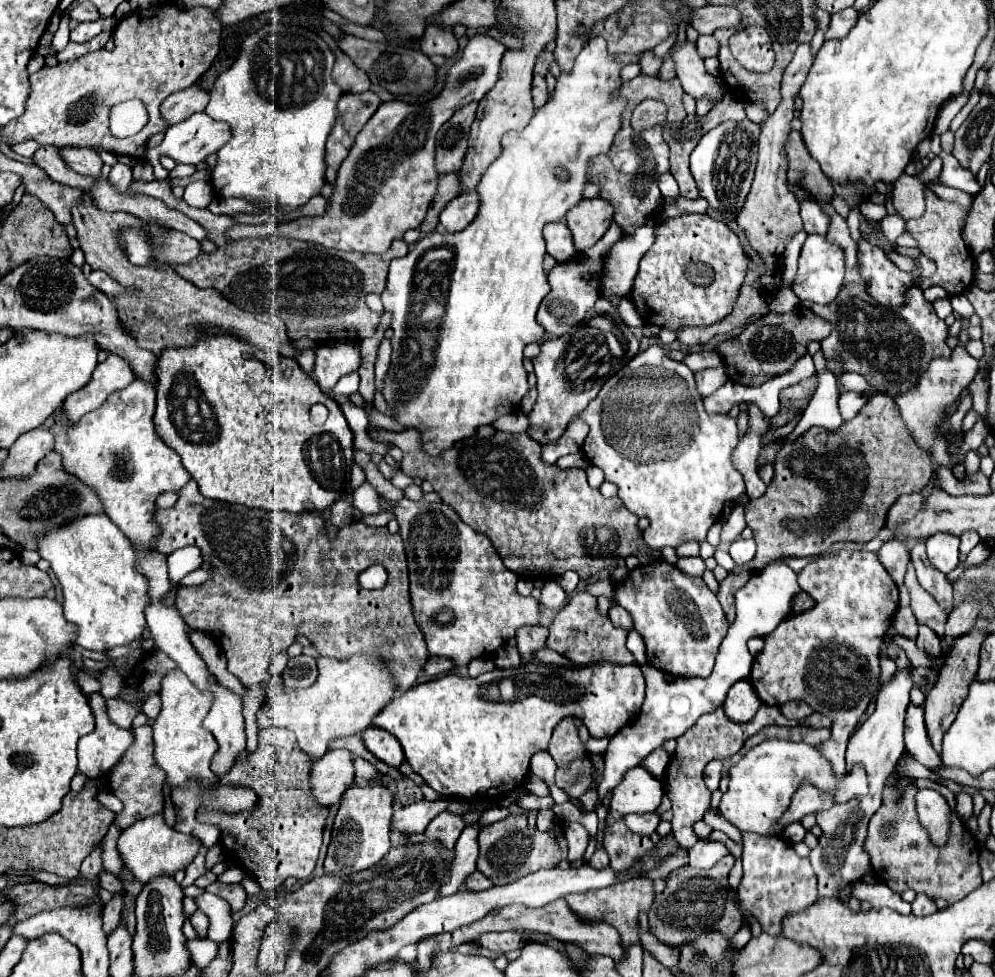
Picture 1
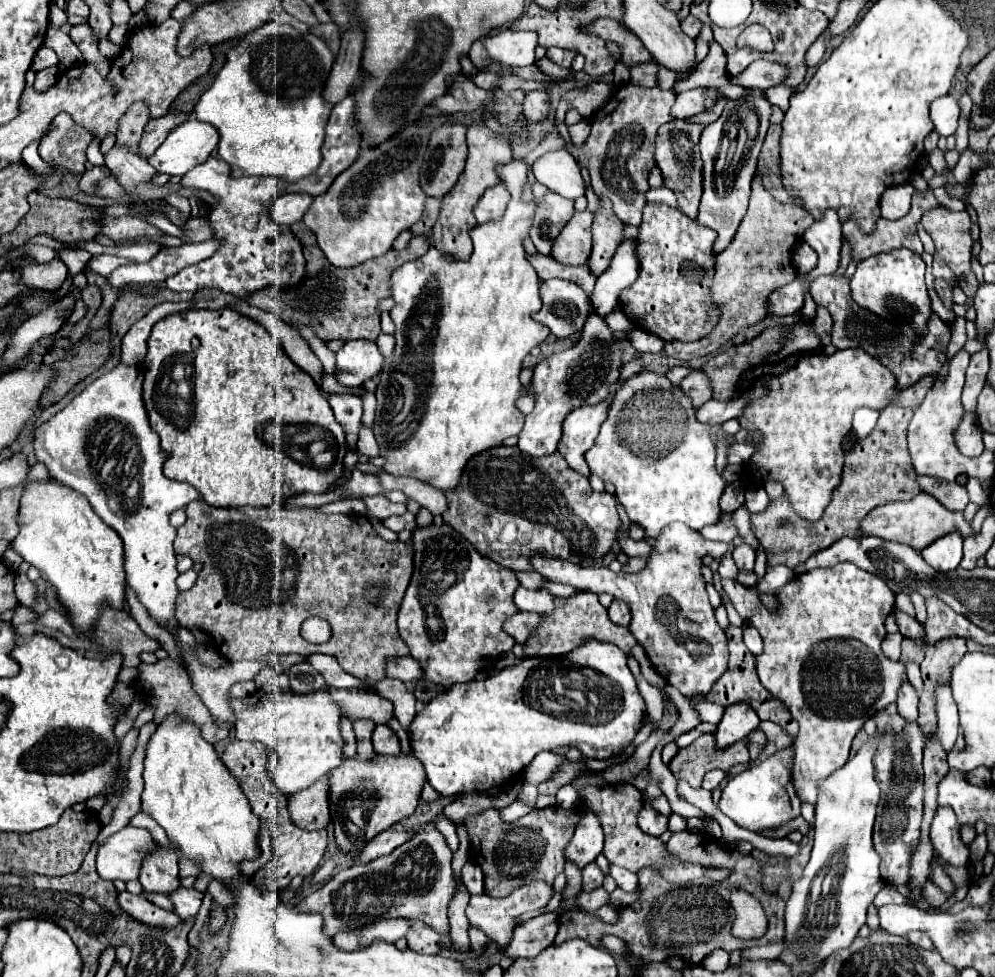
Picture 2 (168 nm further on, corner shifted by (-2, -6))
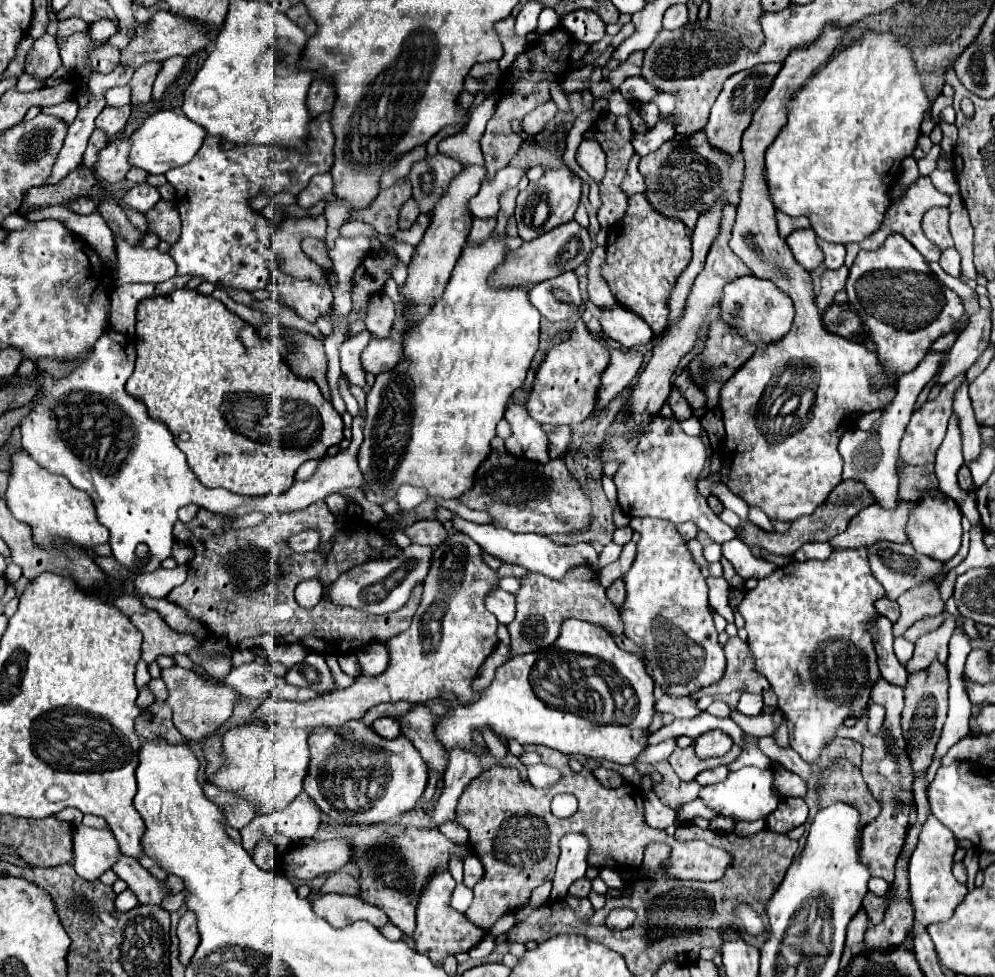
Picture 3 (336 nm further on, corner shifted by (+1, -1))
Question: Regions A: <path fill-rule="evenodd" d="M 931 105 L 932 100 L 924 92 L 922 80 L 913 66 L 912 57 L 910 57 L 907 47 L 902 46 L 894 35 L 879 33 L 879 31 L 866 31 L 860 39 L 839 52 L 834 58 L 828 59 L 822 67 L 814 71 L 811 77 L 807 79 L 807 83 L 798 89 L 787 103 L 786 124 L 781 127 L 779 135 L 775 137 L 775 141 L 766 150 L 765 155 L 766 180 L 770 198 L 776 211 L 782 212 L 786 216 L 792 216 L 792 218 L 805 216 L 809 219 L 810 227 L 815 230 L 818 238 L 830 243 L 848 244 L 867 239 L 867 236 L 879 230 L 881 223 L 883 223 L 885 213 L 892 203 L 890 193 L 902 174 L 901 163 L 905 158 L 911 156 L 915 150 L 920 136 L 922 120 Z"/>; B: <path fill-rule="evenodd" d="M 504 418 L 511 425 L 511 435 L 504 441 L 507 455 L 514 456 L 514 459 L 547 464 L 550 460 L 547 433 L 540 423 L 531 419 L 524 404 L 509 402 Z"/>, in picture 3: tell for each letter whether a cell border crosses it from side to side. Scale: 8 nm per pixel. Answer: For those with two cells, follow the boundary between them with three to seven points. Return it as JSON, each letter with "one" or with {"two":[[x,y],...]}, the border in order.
{"A":"one","B":"one"}

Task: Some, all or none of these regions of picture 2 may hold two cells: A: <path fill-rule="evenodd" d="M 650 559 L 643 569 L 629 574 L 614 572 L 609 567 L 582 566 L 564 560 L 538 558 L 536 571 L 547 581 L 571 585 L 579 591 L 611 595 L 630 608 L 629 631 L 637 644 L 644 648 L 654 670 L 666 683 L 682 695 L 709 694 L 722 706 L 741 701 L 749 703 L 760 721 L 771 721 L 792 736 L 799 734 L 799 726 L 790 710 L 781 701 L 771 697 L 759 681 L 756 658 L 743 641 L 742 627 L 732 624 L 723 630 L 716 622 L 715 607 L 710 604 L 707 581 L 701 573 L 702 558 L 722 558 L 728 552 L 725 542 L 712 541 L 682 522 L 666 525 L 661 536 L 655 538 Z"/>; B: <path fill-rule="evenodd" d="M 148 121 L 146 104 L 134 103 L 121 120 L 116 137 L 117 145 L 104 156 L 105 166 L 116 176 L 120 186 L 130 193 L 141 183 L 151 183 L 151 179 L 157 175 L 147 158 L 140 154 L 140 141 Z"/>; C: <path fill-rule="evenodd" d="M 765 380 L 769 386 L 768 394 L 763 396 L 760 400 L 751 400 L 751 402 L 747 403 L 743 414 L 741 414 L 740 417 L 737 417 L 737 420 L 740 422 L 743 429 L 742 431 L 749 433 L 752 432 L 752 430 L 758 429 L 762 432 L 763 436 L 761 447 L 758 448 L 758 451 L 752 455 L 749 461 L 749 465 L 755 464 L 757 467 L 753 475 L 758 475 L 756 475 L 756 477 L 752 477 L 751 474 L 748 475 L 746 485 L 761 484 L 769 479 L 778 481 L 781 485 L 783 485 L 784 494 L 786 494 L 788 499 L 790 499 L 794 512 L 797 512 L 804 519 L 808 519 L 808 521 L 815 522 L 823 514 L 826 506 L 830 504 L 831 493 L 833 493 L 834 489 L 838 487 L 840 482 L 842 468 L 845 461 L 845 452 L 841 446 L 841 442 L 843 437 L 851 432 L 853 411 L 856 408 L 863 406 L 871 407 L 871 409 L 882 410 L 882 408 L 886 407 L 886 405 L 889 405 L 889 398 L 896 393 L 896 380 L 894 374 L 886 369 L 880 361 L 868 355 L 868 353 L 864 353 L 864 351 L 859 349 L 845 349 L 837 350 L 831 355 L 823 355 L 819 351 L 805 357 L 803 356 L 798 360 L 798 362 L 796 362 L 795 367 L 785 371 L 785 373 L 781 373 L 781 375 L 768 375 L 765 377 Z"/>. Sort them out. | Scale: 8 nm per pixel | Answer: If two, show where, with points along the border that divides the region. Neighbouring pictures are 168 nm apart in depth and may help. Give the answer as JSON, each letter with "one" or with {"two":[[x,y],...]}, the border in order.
{"A":{"two":[[725,630],[728,650],[726,669],[713,683],[709,693]]},"B":{"two":[[116,145],[126,147],[132,153],[141,156]]},"C":"one"}

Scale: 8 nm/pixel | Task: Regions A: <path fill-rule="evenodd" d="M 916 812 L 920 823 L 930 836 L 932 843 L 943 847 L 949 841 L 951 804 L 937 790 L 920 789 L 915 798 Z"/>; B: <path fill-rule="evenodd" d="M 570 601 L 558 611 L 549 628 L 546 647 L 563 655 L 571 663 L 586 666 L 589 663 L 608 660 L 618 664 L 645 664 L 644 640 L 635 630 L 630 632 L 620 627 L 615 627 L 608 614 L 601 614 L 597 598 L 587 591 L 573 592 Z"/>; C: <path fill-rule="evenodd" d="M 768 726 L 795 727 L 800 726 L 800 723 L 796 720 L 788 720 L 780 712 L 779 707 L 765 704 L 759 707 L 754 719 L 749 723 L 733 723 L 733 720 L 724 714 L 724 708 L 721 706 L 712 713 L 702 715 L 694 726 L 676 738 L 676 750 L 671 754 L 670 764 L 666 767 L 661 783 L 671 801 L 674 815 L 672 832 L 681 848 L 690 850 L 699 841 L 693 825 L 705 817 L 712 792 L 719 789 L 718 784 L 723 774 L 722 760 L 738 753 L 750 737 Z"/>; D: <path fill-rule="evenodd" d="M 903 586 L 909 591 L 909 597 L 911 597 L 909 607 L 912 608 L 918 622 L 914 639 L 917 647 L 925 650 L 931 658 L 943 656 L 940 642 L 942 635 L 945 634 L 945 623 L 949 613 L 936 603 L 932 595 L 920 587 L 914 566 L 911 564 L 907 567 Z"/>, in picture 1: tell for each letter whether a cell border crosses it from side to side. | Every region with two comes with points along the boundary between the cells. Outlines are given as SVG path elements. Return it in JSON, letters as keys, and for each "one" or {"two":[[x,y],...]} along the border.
{"A":"one","B":{"two":[[629,632],[625,645],[637,663]]},"C":{"two":[[721,760],[713,759],[703,768],[703,782],[712,791]]},"D":{"two":[[918,625],[927,625],[940,638]]}}

